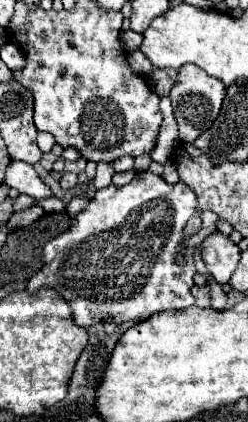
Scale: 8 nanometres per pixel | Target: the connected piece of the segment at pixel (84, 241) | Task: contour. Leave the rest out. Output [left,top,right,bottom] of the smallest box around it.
[27,171,209,327]

